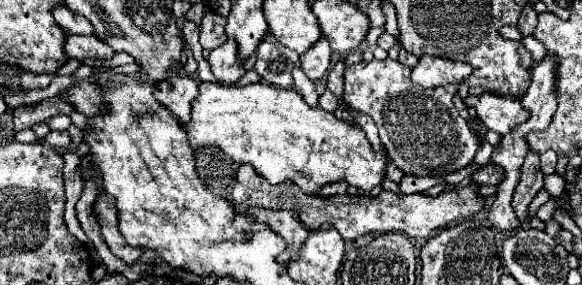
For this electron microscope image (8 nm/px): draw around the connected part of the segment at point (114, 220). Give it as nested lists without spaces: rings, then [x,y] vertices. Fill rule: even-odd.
[[[104,192],[98,194],[98,198],[92,204],[92,216],[98,220],[102,240],[108,244],[110,252],[116,254],[118,258],[122,258],[126,264],[134,264],[138,260],[138,256],[142,254],[142,250],[128,246],[126,240],[120,236],[118,210],[116,210],[114,198],[110,194],[104,194]]]

